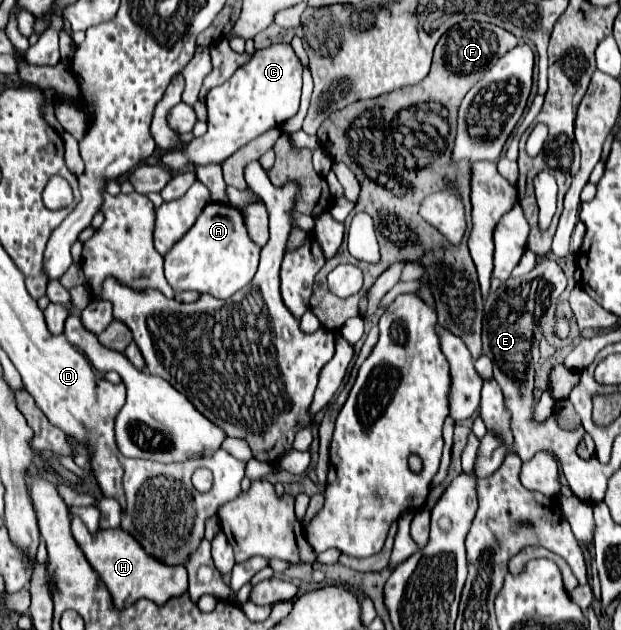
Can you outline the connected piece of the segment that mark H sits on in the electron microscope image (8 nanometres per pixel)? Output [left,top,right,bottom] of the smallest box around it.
[71,518,187,610]

